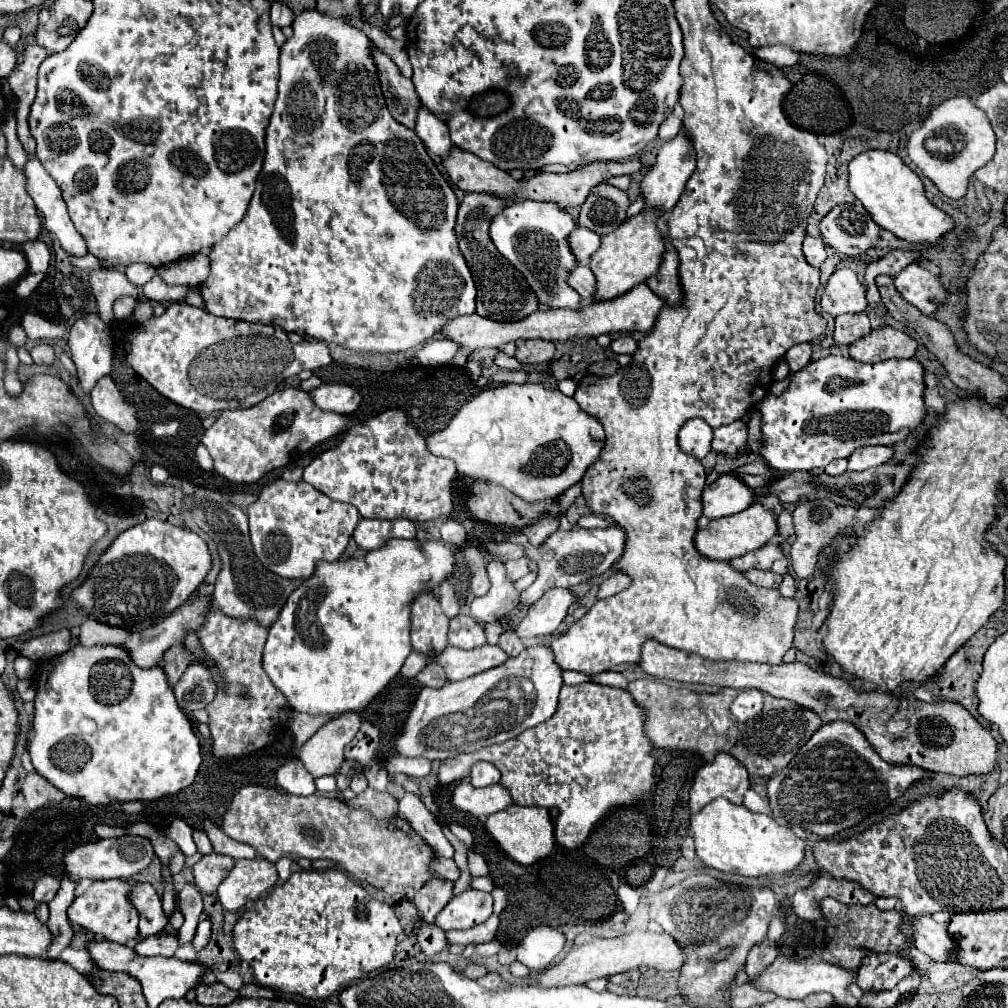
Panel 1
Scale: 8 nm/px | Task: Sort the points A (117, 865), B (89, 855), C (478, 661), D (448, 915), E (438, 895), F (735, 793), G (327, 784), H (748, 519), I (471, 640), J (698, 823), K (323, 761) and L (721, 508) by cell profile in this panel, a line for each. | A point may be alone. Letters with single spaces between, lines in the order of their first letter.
A B
C
D
E
F
G
H
I
J
K
L

